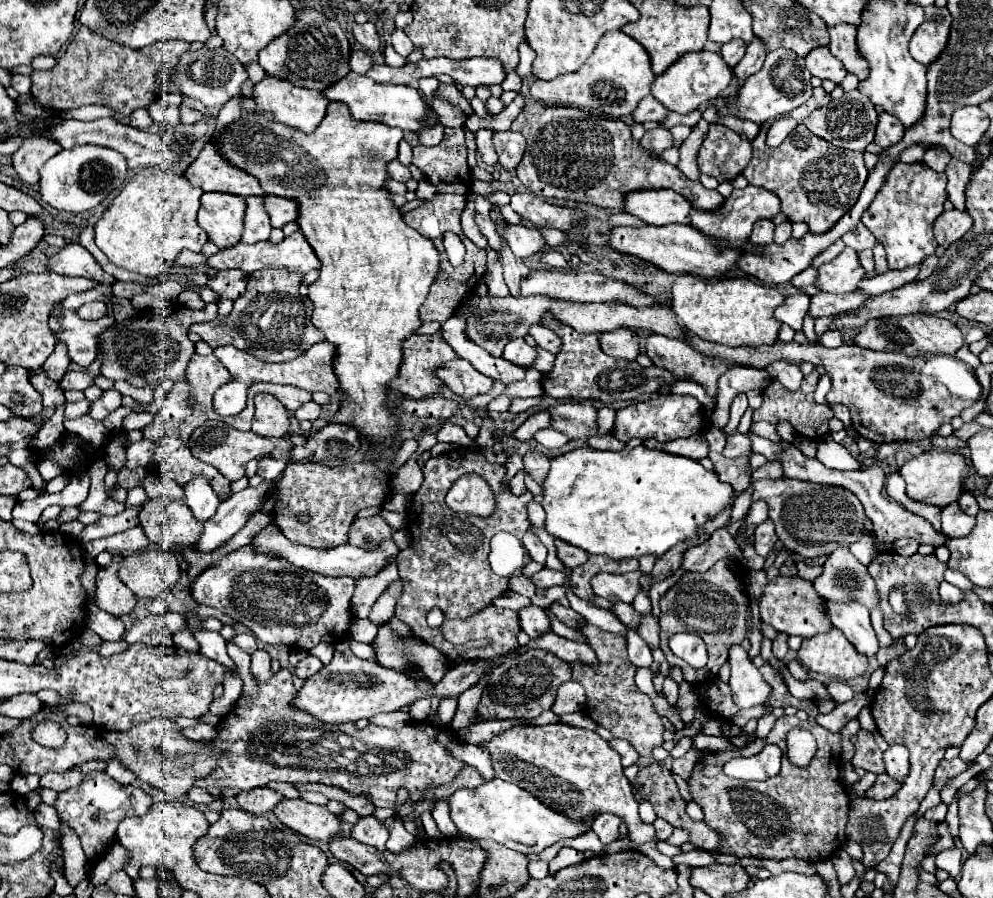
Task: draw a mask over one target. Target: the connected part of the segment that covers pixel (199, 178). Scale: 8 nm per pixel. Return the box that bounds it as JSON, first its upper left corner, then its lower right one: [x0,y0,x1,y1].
[185,143,263,197]

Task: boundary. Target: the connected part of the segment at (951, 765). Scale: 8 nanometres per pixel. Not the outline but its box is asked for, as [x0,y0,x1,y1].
[933,757,975,791]

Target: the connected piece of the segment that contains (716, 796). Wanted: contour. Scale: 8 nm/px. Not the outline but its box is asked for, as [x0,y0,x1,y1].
[689,715,849,861]

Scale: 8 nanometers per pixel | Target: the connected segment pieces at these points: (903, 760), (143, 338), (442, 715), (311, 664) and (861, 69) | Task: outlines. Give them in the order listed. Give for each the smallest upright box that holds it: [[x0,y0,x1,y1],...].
[[883,745,909,781],[99,303,217,385],[436,697,456,724],[295,655,321,679],[829,23,869,79]]

